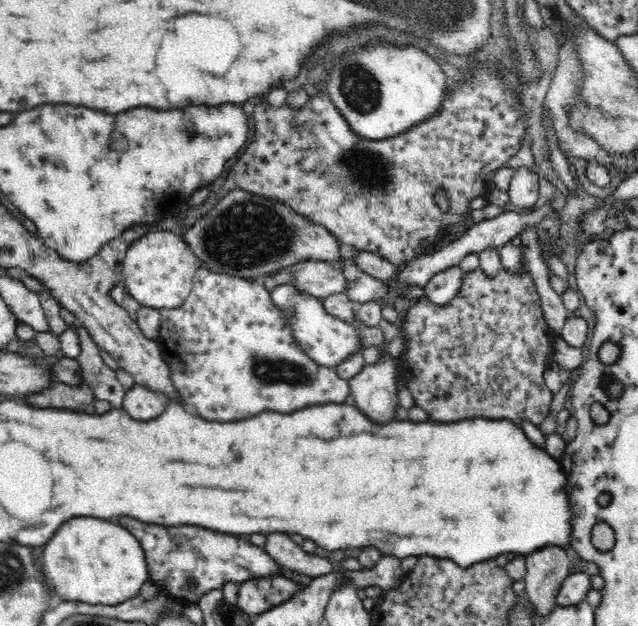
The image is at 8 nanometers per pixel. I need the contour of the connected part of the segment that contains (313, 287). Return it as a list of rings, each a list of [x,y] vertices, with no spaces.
[[[306,261],[290,267],[295,276],[292,285],[312,296],[325,299],[330,295],[347,295],[347,280],[342,268],[326,261]]]

